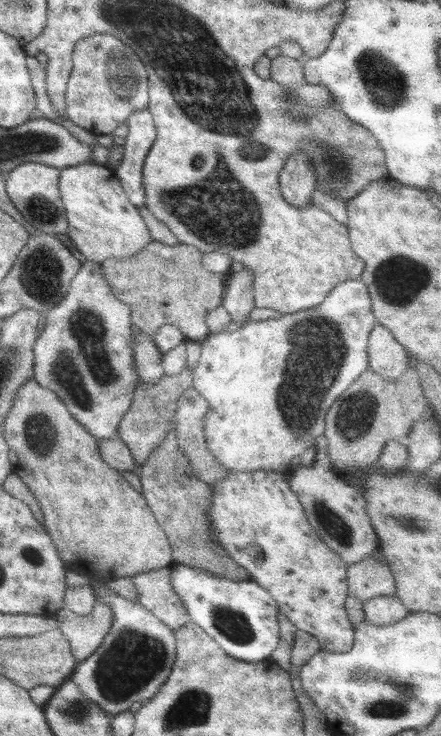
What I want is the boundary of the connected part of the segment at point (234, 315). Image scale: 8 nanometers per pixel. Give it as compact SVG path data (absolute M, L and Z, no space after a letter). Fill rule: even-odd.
M246 269L231 272L226 277L222 305L235 323L248 322L250 311L255 307L254 281L255 276Z

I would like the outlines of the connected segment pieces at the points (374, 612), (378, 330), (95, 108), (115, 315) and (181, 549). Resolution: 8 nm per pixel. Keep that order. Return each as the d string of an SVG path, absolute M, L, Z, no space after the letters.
M382 595L364 601L363 609L368 622L380 625L394 624L410 612L395 595Z
M377 321L367 339L369 369L388 379L400 378L409 367L407 350Z
M96 34L75 42L72 51L72 70L67 82L65 93L66 114L74 124L94 132L96 135L113 133L120 123L126 123L129 116L137 109L149 104L148 72L140 68L139 56L130 47L112 34Z
M87 260L81 264L80 270L71 282L70 290L62 302L47 312L46 323L42 334L37 337L34 343L34 376L35 380L41 387L49 388L64 404L67 406L68 412L96 439L114 439L119 435L119 422L133 401L133 392L138 382L141 382L137 370L135 369L134 357L132 354L133 338L136 334L136 328L131 321L131 310L127 304L120 302L115 296L111 295L111 288L106 279L101 275L101 265L98 262Z
M175 417L171 420L169 432L164 441L152 452L139 469L138 476L142 485L142 494L152 515L163 528L171 546L172 558L180 564L194 566L196 569L212 573L212 575L234 581L250 581L244 568L232 560L231 556L217 543L209 532L211 488L194 476L188 457L180 451L175 434Z

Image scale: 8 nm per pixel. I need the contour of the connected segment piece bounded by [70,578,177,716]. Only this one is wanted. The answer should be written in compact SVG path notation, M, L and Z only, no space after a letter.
M92 578L89 584L95 588L95 594L111 608L113 621L102 644L86 660L76 665L70 679L79 686L81 693L89 701L97 704L106 714L114 716L129 711L134 702L144 703L156 696L160 687L168 680L176 658L175 631L168 628L167 624L156 618L138 601L128 600L114 592L108 583Z

